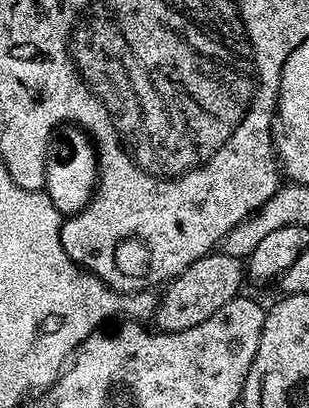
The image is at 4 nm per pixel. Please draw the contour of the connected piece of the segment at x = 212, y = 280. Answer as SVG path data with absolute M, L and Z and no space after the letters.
M220 251L208 253L206 257L195 259L180 275L164 286L157 303L155 314L156 328L162 333L174 333L187 327L195 327L195 323L203 323L203 319L211 319L219 307L233 300L242 292L243 265L238 258Z

